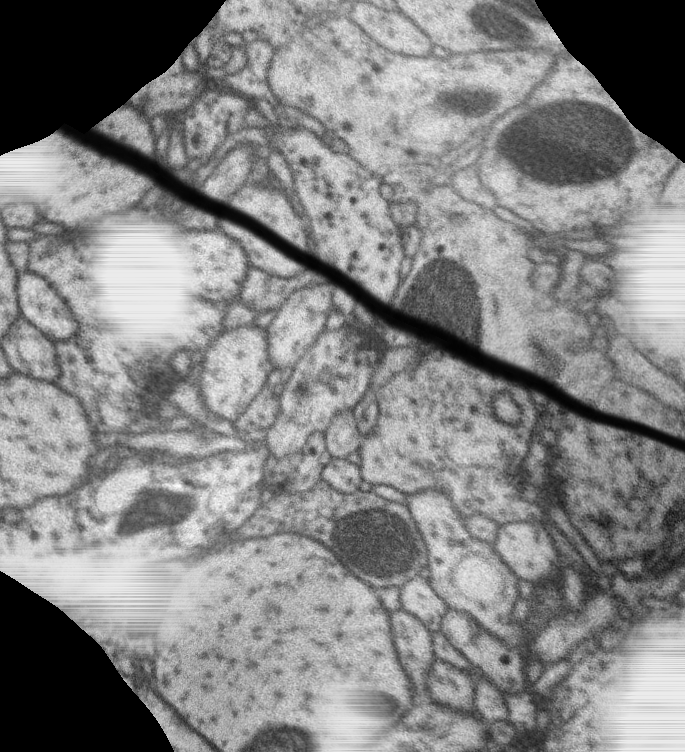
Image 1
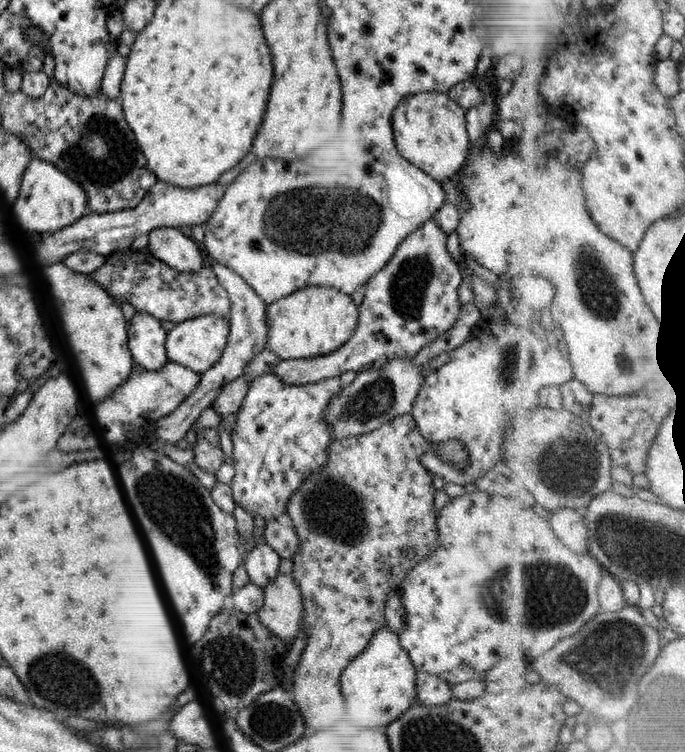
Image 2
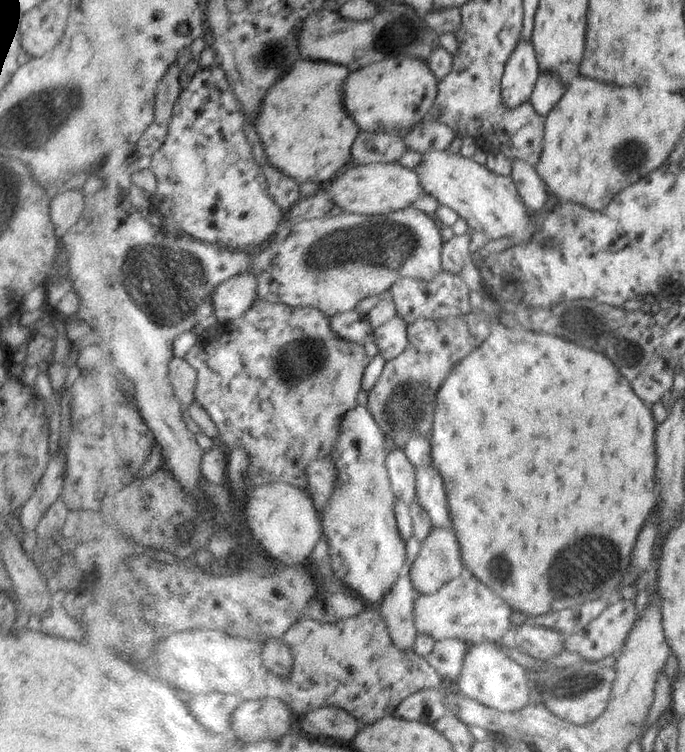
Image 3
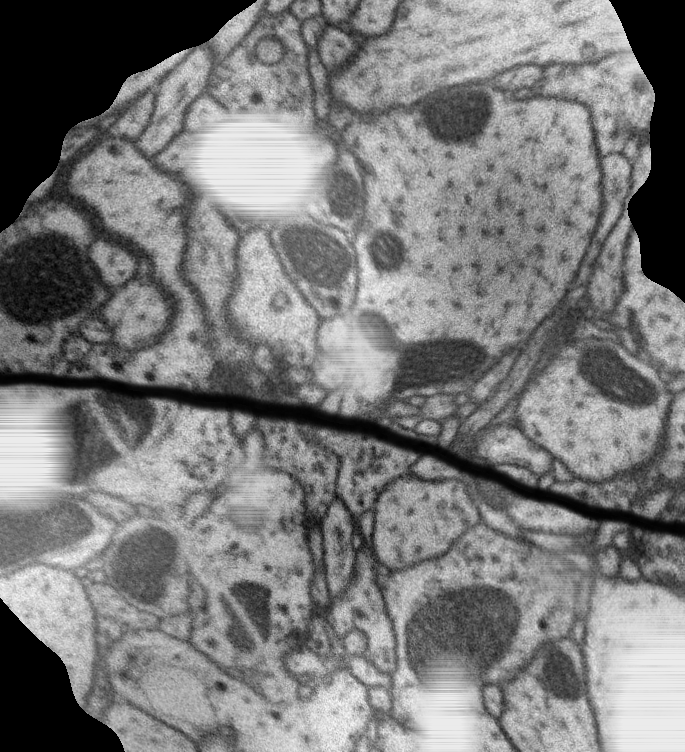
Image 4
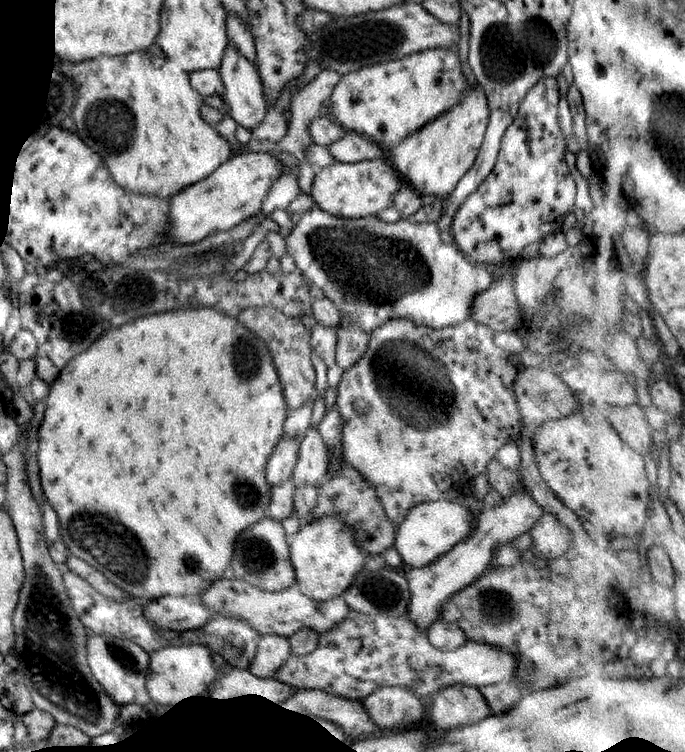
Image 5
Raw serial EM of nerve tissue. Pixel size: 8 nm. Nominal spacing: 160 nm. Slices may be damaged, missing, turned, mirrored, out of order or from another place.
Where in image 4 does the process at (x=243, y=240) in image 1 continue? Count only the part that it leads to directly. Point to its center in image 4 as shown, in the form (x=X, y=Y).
(x=412, y=518)

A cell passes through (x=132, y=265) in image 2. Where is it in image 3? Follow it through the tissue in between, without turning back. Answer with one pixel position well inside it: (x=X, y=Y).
(x=382, y=147)

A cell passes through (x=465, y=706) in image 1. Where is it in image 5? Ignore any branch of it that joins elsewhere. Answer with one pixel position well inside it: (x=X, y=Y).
(x=262, y=557)

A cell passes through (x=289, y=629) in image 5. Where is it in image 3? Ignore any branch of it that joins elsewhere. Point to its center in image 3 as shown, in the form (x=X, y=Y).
(x=466, y=609)

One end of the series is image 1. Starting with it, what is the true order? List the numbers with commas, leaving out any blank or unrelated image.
1, 3, 5, 2, 4

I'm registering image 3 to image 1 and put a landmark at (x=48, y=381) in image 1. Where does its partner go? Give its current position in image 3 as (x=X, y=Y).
(x=553, y=109)

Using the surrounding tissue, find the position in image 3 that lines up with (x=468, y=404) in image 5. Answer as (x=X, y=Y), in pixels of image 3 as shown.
(x=234, y=384)

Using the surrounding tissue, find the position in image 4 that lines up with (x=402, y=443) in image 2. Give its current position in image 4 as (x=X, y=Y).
(x=294, y=498)

